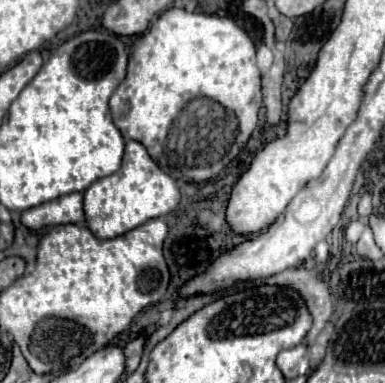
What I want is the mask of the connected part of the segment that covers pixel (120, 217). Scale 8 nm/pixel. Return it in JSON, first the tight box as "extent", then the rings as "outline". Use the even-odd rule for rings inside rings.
{"extent":[84,141,180,239],"outline":[[[128,141],[124,149],[122,167],[116,173],[94,181],[84,191],[86,227],[98,239],[114,239],[144,225],[154,217],[170,213],[178,205],[178,201],[180,201],[180,191],[176,187],[176,181],[160,171],[160,167],[150,159],[142,143]]]}

